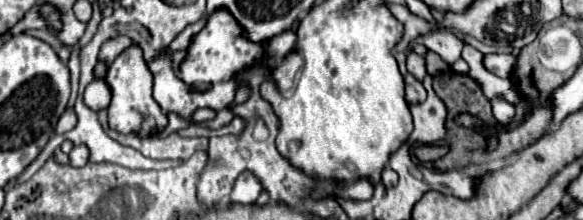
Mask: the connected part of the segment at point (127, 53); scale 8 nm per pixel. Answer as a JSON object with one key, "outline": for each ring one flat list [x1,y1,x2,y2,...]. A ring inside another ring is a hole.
{"outline":[[133,45,129,49,125,49,107,69,107,77,105,83,111,87,111,105,107,107,107,115,109,115,109,127,119,131,119,133,139,133,141,131,141,115,147,113,157,121,159,131,163,131,167,127,167,117,163,115,161,107,157,105,157,101,151,95,153,89,153,75,143,59,141,47]]}

